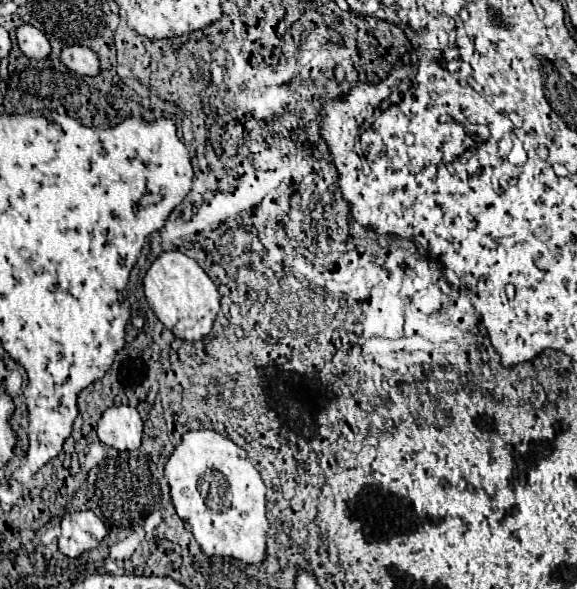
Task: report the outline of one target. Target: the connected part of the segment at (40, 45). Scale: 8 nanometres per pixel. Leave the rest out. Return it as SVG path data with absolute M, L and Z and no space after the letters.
M30 24L18 28L18 46L24 52L24 56L32 60L44 60L50 56L50 42L38 28Z

